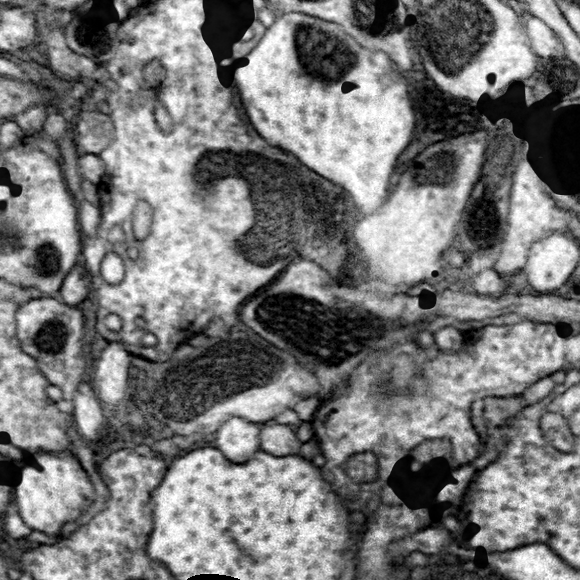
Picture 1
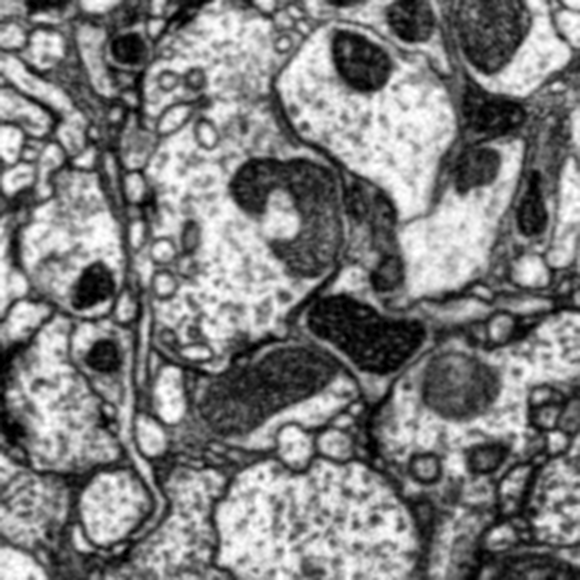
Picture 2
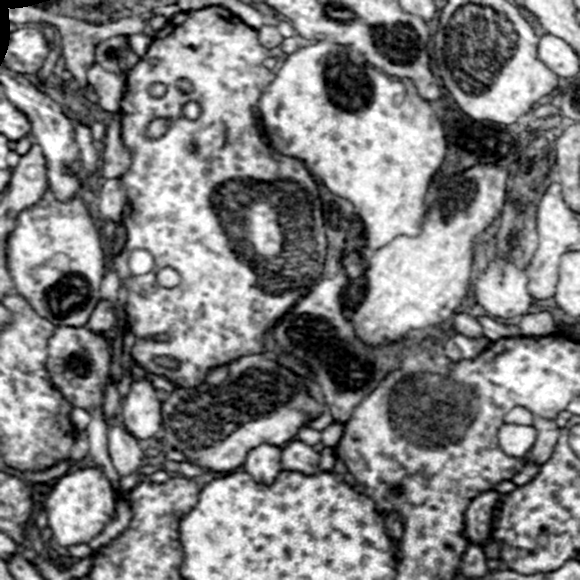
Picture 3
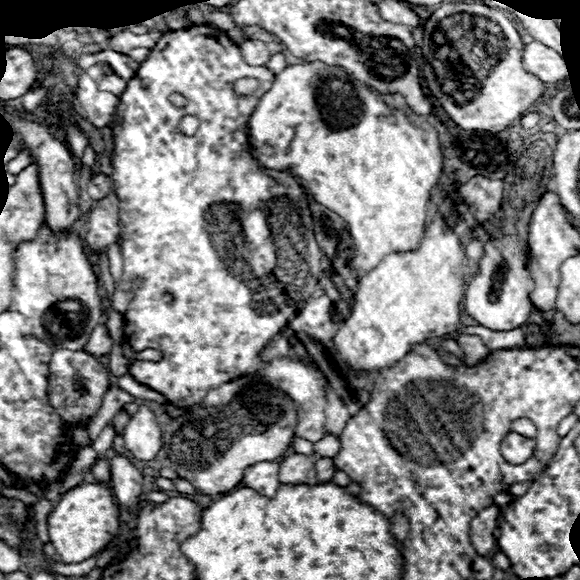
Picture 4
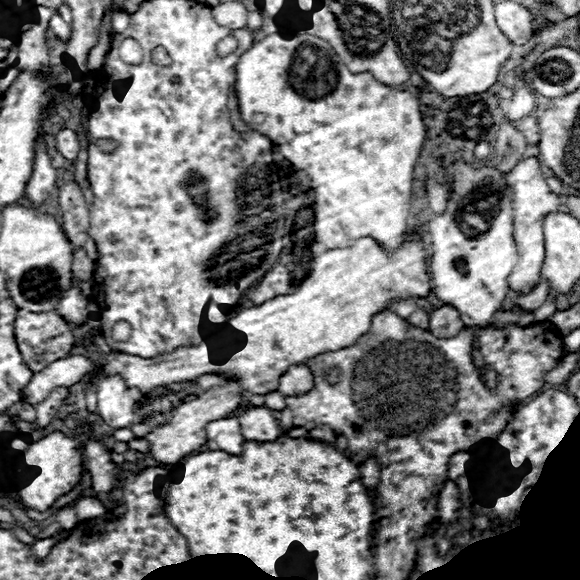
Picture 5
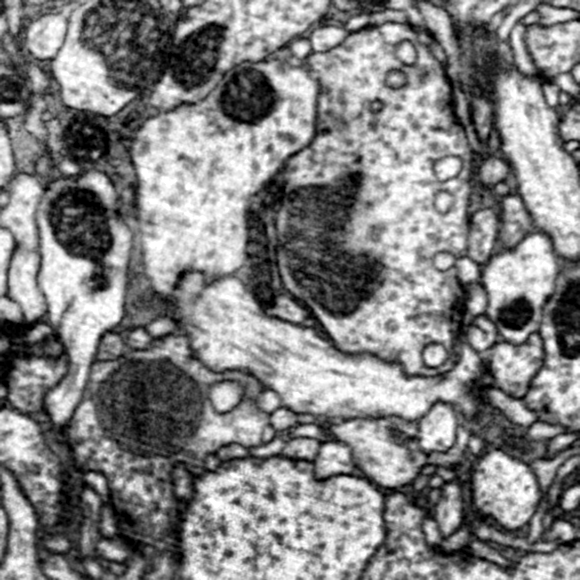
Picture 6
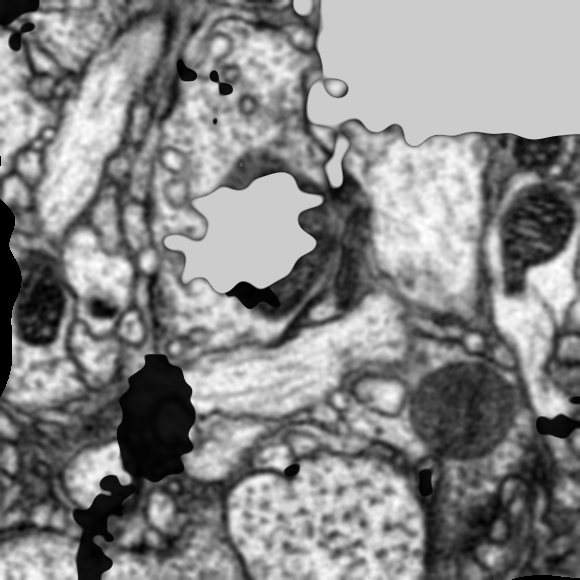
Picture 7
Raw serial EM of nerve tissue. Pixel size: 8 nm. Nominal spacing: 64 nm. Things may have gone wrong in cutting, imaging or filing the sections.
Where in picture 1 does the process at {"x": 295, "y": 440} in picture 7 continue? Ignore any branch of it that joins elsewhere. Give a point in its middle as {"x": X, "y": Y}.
{"x": 278, "y": 440}

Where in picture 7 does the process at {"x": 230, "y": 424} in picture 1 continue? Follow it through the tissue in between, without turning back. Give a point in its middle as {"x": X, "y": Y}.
{"x": 278, "y": 458}

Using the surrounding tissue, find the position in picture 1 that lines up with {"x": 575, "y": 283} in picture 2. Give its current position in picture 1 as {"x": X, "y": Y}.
{"x": 524, "y": 290}

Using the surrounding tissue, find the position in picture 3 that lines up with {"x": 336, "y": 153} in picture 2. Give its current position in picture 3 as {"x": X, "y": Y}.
{"x": 321, "y": 171}

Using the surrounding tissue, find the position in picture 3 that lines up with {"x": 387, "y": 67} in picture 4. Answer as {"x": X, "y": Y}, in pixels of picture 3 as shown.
{"x": 395, "y": 54}

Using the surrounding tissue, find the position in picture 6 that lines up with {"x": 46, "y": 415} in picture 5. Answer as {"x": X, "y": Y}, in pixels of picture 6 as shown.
{"x": 507, "y": 438}

